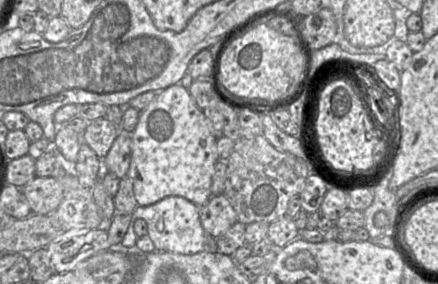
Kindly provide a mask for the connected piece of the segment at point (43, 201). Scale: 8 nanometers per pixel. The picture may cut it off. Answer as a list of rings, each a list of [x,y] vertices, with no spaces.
[[[36,176],[21,189],[33,214],[49,214],[63,200],[63,185],[53,176]]]

